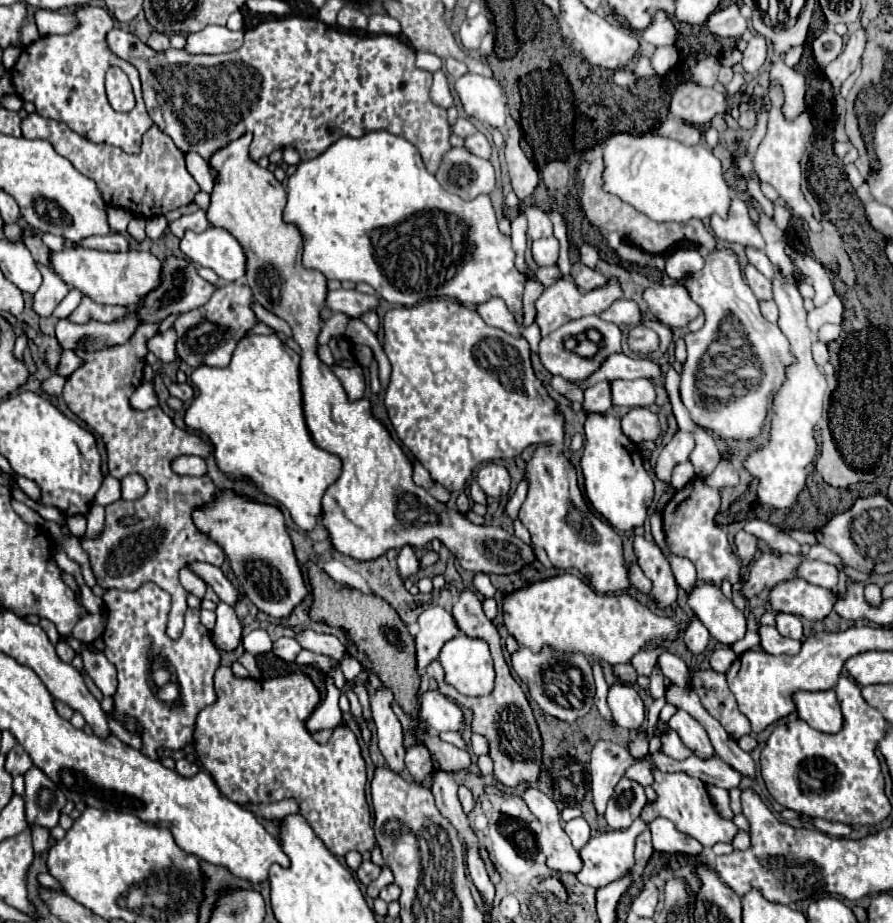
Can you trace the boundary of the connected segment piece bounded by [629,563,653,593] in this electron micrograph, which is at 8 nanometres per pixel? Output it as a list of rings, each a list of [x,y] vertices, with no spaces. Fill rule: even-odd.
[[[633,563],[631,567],[629,567],[629,581],[631,581],[631,585],[635,585],[639,591],[643,591],[643,593],[647,593],[647,591],[651,591],[651,581],[643,575],[643,571],[637,567],[637,563]]]

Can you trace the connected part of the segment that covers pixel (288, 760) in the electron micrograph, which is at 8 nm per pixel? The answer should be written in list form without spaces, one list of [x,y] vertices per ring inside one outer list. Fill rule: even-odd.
[[[219,667],[215,673],[215,691],[217,701],[197,715],[195,749],[203,767],[213,775],[223,795],[239,805],[277,803],[291,797],[299,805],[299,815],[305,817],[315,835],[335,857],[345,857],[349,851],[373,851],[375,833],[365,797],[367,767],[359,741],[347,725],[335,727],[327,745],[319,745],[311,737],[305,723],[321,701],[321,693],[313,681],[305,673],[289,673],[273,679],[239,679],[231,673],[231,667]]]

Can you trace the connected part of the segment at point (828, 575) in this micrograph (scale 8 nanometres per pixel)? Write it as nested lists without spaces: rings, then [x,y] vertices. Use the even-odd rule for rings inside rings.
[[[803,561],[795,569],[795,575],[809,581],[811,585],[833,589],[837,587],[837,567],[823,561]]]

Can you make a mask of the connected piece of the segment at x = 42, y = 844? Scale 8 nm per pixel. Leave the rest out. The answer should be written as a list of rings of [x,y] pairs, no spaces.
[[[31,827],[33,833],[33,847],[35,847],[35,855],[45,855],[49,849],[49,833],[43,827]]]

